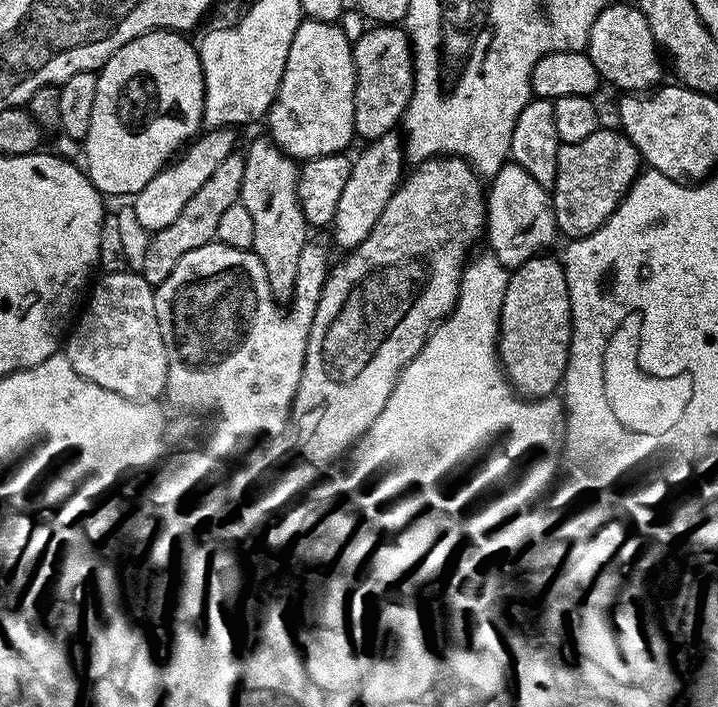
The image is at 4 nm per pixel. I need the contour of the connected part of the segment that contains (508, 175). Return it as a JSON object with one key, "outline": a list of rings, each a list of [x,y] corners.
{"outline":[[[505,162],[500,167],[498,174],[491,177],[490,183],[487,185],[486,203],[488,205],[486,244],[488,240],[489,246],[492,247],[489,248],[491,255],[496,256],[504,268],[509,270],[520,268],[530,258],[547,253],[551,249],[548,247],[555,242],[556,236],[558,237],[558,229],[549,189],[534,182],[534,178],[530,178],[530,174],[526,174],[526,170],[522,170],[522,166],[518,166],[514,162]]]}

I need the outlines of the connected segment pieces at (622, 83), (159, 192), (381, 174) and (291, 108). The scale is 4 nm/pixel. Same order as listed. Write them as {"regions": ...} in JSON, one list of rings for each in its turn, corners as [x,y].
{"regions":[[[[613,2],[590,26],[590,38],[586,49],[590,62],[598,70],[601,81],[613,84],[624,94],[643,94],[659,85],[661,53],[646,26],[646,18],[640,13],[635,3],[620,4]]],[[[225,126],[197,135],[179,159],[169,163],[164,171],[154,178],[150,178],[150,182],[146,182],[146,186],[142,186],[142,190],[136,193],[130,205],[138,222],[149,234],[170,226],[170,222],[174,222],[174,218],[182,214],[182,206],[186,206],[186,202],[190,202],[190,198],[194,198],[198,189],[210,179],[210,174],[214,174],[214,170],[218,170],[218,166],[222,166],[222,162],[226,162],[226,158],[237,151],[236,136],[232,132],[235,131]]],[[[399,131],[382,134],[376,140],[367,141],[363,147],[352,160],[350,178],[342,190],[342,198],[338,198],[338,210],[334,210],[330,225],[330,233],[336,239],[337,246],[343,250],[357,248],[362,238],[374,230],[374,222],[378,222],[382,210],[386,210],[386,202],[390,202],[406,172],[406,153]]],[[[304,18],[298,30],[294,30],[286,70],[278,86],[276,101],[267,114],[266,125],[272,143],[297,162],[343,153],[344,147],[356,136],[356,67],[352,46],[353,41],[339,23]]]]}

